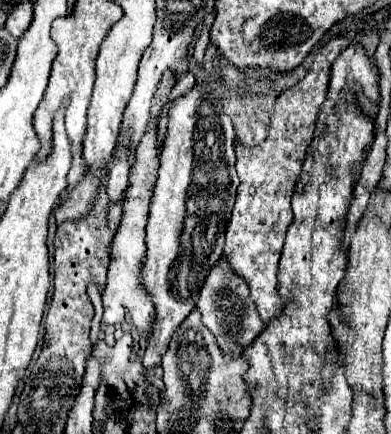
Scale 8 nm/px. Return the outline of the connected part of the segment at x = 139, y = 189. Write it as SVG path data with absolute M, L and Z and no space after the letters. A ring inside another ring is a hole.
M153 124L151 132L147 132L143 136L143 140L137 148L137 162L131 170L131 186L127 188L127 194L125 194L123 220L121 220L121 226L119 226L115 238L113 238L113 244L111 244L111 262L109 262L107 286L102 292L104 312L101 322L118 327L129 317L143 340L147 340L147 334L151 334L151 324L155 324L155 306L153 306L151 298L147 296L147 288L143 286L141 268L143 268L143 256L145 256L145 250L147 250L147 246L145 246L145 224L147 224L147 216L149 216L149 200L151 200L153 184L157 180L157 166L159 166L157 156L159 156L157 126Z

